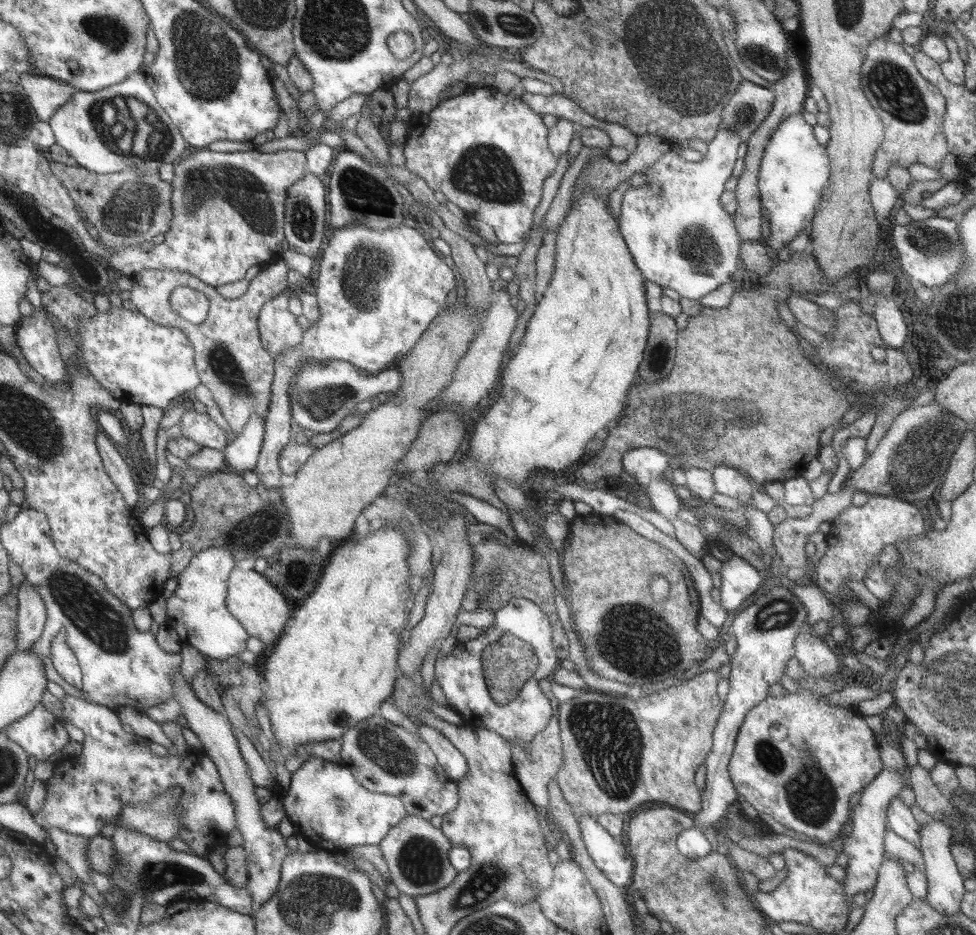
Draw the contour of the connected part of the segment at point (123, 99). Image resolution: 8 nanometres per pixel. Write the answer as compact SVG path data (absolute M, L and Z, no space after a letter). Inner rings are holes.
M141 72L132 73L126 80L98 92L82 89L72 94L68 103L60 106L50 117L50 126L54 131L56 142L67 150L67 153L81 167L100 174L122 173L124 171L150 174L158 172L160 164L173 164L178 156L188 148L184 135L177 129L168 112L157 102L157 96Z

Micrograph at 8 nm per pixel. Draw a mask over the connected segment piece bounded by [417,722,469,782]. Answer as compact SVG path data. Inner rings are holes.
M418 722L418 732L421 739L437 755L441 766L448 772L449 779L460 782L469 774L468 759L450 742L446 735L443 735L438 729Z

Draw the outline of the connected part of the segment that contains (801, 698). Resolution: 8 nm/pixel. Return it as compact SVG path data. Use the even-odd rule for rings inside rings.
M798 686L797 692L800 693L786 691L786 694L782 695L782 697L769 696L758 706L749 710L748 716L745 717L744 724L741 725L740 732L737 734L736 748L729 762L729 776L734 784L736 793L740 794L758 813L767 814L776 822L783 825L784 828L798 832L798 834L803 834L811 839L820 840L820 845L824 845L824 843L830 843L830 840L836 840L836 838L843 836L840 832L842 832L844 824L850 818L850 804L848 804L850 802L850 796L856 794L856 792L860 792L862 788L866 789L868 784L871 784L877 779L880 770L883 770L885 766L882 760L880 760L880 754L878 754L878 746L876 746L874 732L864 722L864 716L858 716L860 711L857 708L846 710L846 708L838 708L838 705L828 705L822 699L823 696L815 695L811 690L804 689L802 691L802 687L800 686Z

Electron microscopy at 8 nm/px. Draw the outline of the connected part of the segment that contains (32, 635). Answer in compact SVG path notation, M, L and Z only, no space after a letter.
M22 582L16 594L20 603L17 612L18 649L30 648L41 637L45 627L45 602L28 582Z

